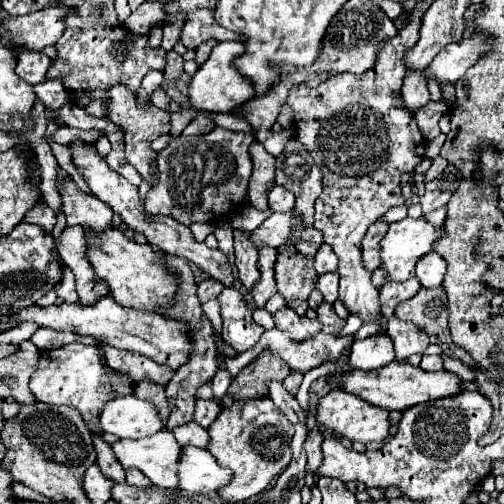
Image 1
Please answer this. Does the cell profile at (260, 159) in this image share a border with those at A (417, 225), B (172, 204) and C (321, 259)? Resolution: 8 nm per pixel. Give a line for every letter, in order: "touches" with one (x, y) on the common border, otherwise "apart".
A: apart
B: touches (251, 170)
C: apart

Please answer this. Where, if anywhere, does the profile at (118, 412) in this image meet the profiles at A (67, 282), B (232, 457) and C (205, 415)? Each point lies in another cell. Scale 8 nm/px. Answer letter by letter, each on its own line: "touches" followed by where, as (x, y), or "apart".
A: apart
B: apart
C: apart

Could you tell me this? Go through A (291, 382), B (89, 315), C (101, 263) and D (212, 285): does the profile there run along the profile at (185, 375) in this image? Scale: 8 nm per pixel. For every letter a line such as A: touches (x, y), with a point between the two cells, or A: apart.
A: apart
B: touches (186, 334)
C: touches (170, 272)
D: touches (197, 294)

